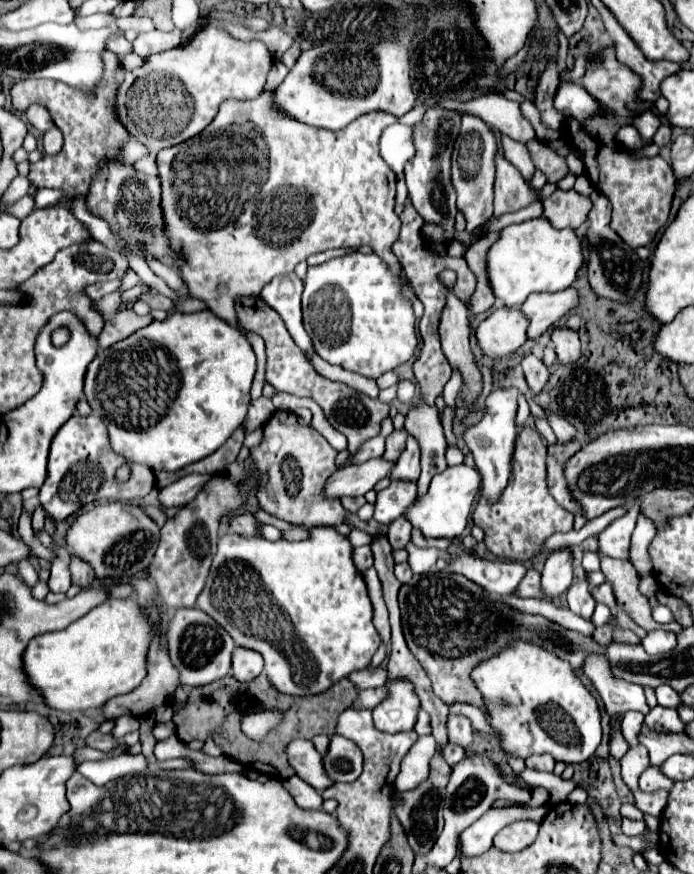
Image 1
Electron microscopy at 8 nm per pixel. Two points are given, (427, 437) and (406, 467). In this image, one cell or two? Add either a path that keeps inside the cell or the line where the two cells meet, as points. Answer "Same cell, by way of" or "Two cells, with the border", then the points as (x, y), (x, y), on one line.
Two cells, with the border (409, 436), (416, 438), (421, 453), (421, 475), (419, 476), (417, 482)

